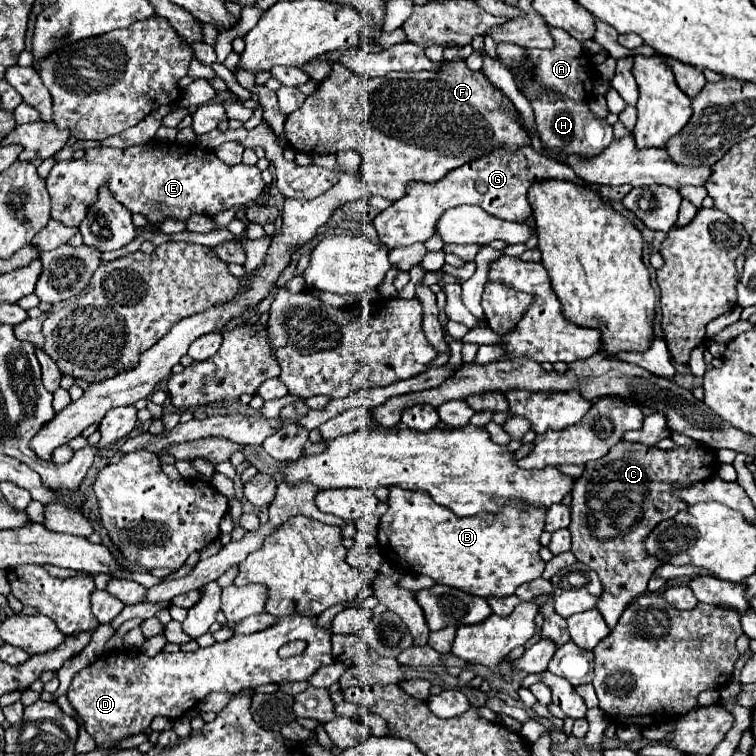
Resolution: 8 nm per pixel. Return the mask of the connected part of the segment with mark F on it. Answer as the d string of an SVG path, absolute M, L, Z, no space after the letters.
M443 61L441 63L441 73L427 73L427 71L419 71L419 73L405 73L405 79L399 79L399 87L393 87L393 81L397 79L369 79L369 81L363 81L357 73L341 67L341 65L333 65L331 69L331 75L327 79L323 79L319 83L319 89L309 95L305 99L305 103L287 115L287 121L285 121L285 139L287 143L291 145L291 149L295 149L297 153L307 153L307 155L335 155L339 151L357 151L361 155L361 175L363 175L363 181L367 185L367 191L369 195L381 195L389 201L397 201L401 197L407 195L407 185L413 181L413 179L421 179L421 181L427 181L427 183L435 183L437 179L441 179L443 175L447 175L449 171L477 159L477 157L483 157L483 155L489 155L493 149L497 147L505 147L509 151L521 147L521 145L529 145L529 135L523 131L523 127L515 121L515 107L513 103L499 91L495 89L487 77L479 71L479 73L473 73L467 69L467 65L463 61L457 61L457 63L447 63Z

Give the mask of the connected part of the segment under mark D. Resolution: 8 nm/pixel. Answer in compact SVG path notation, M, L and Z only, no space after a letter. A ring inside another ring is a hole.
M299 615L279 617L279 623L267 631L233 635L225 643L213 643L211 647L197 649L195 653L161 651L155 657L149 657L135 649L105 651L95 663L87 665L73 677L67 699L81 715L87 733L97 741L97 745L105 741L121 741L143 733L157 715L167 719L185 715L209 693L237 693L265 683L307 681L319 667L333 663L331 633L319 629L315 621L317 619L313 617ZM297 639L307 643L305 651L301 655L281 659L277 655L279 647Z

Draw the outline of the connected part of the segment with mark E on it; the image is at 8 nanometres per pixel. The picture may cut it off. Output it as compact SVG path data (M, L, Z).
M147 143L127 149L95 147L87 149L81 159L55 163L47 177L47 191L51 199L51 217L79 227L91 205L97 203L99 189L107 185L111 195L131 213L141 213L149 223L163 223L165 219L187 221L191 215L217 215L227 209L247 205L261 195L265 183L261 171L253 165L225 165L209 149L197 145Z

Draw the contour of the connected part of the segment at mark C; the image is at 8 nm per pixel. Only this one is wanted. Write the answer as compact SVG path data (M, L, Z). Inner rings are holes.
M621 441L605 457L585 465L583 475L573 487L569 531L573 555L577 561L595 569L605 587L597 609L611 629L617 625L623 609L645 593L647 581L661 565L659 559L653 559L653 555L645 551L645 537L655 525L687 509L687 503L673 495L671 483L685 487L711 479L717 471L717 453L703 443L661 451L657 447Z

